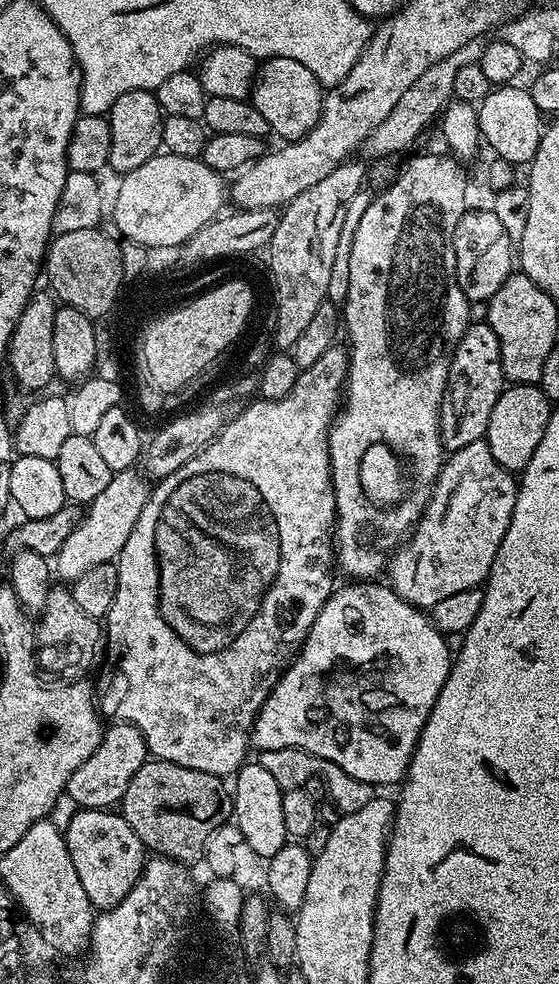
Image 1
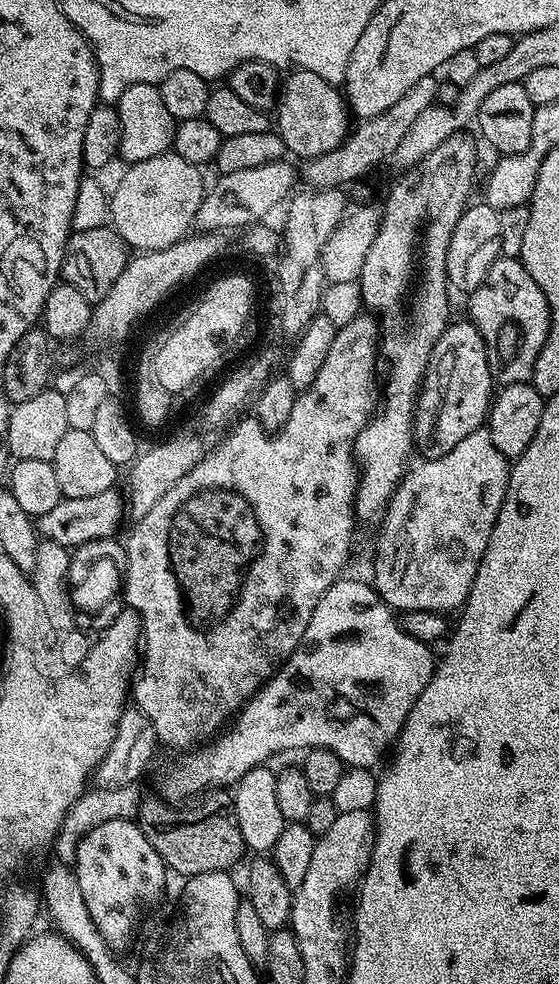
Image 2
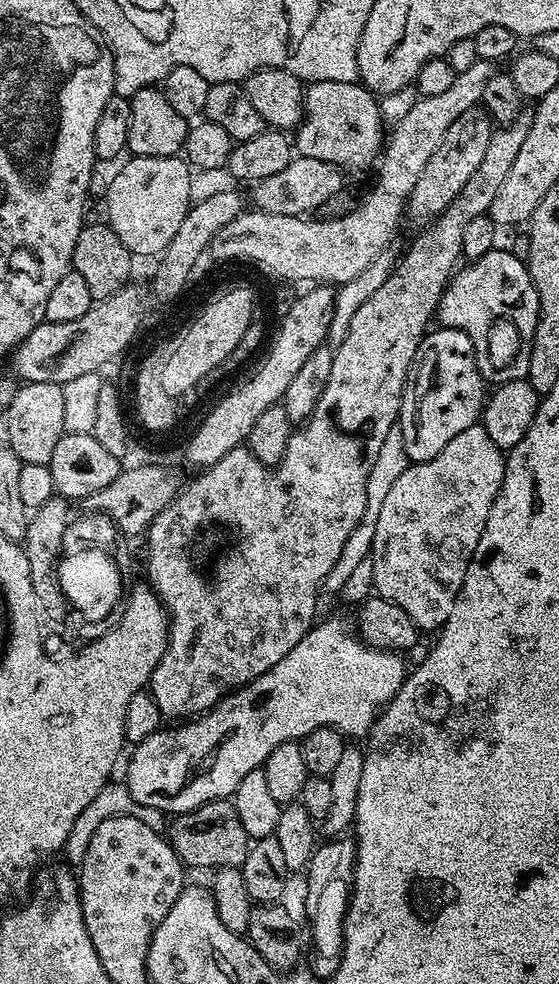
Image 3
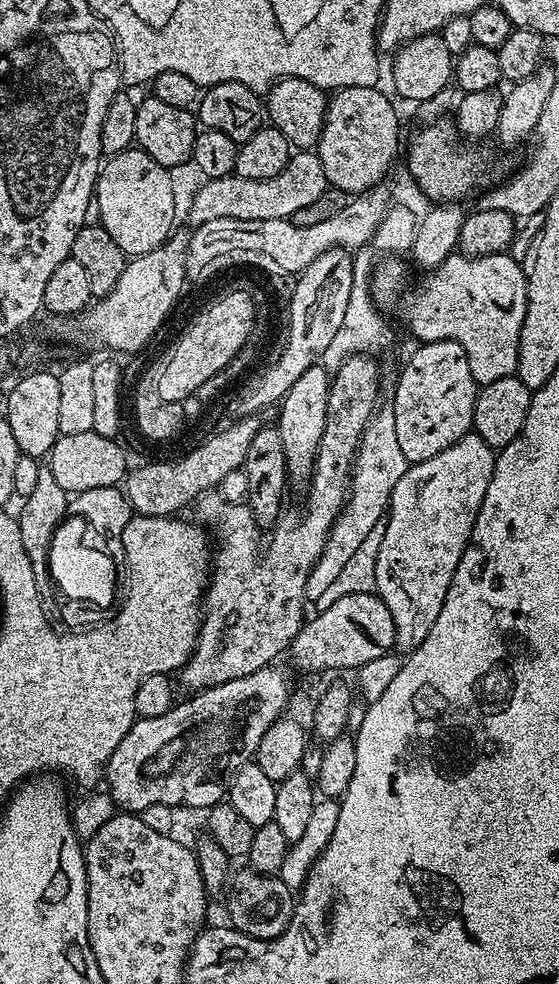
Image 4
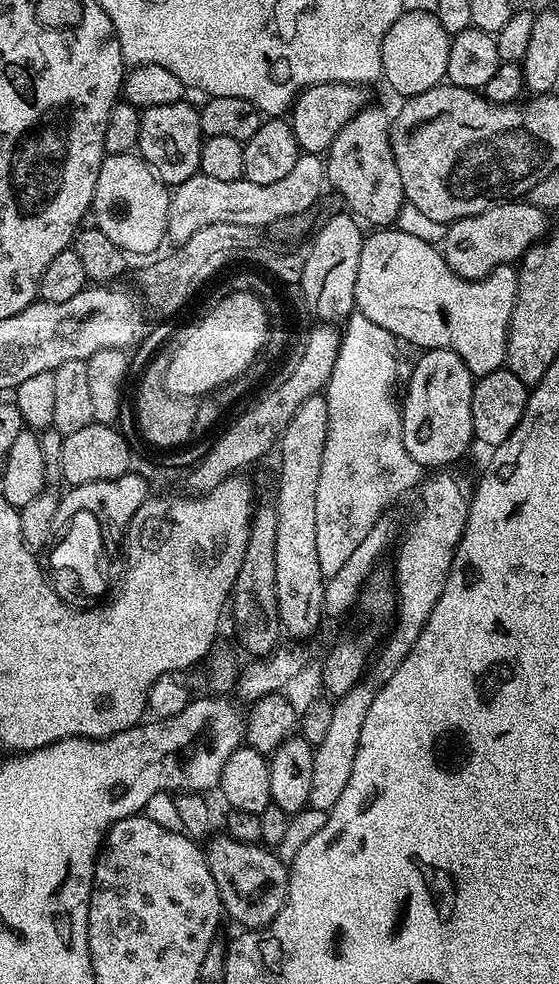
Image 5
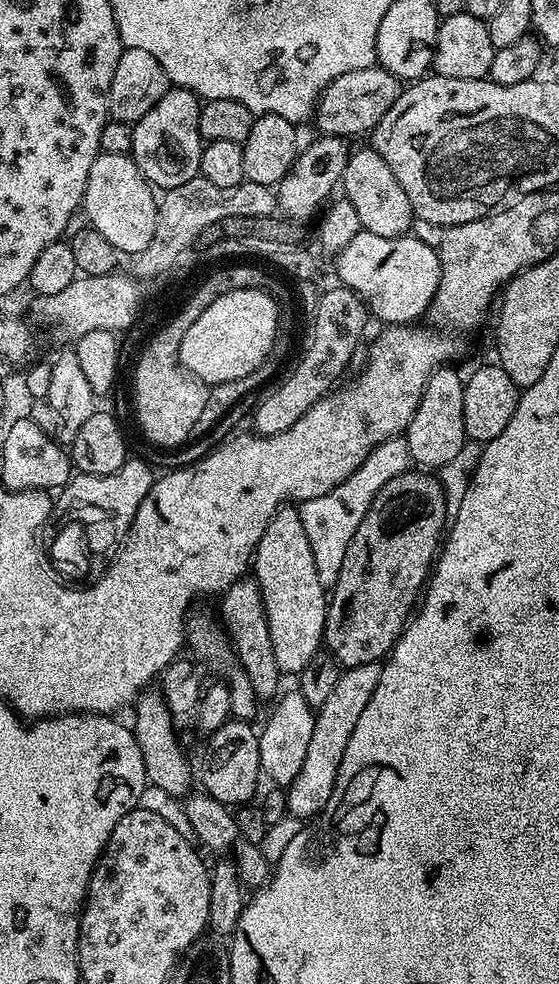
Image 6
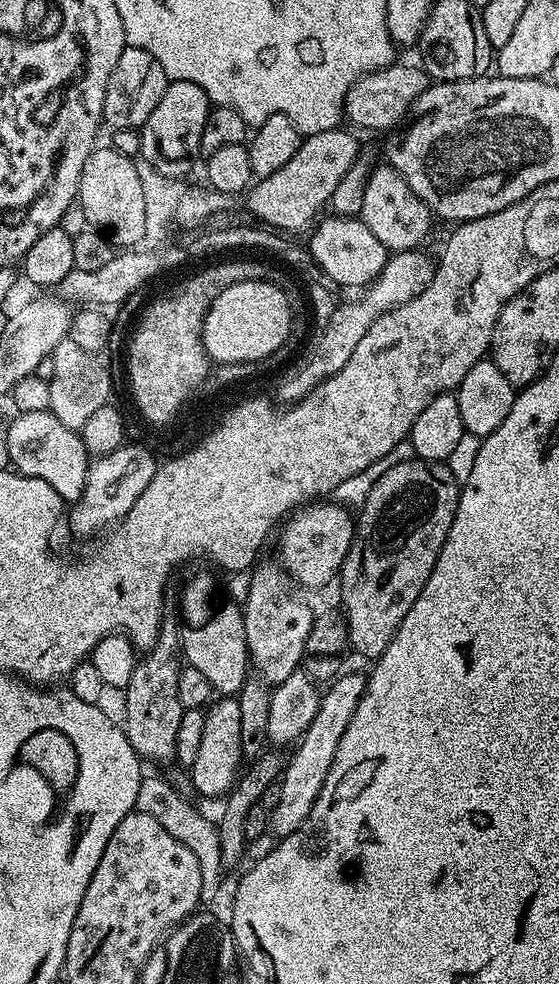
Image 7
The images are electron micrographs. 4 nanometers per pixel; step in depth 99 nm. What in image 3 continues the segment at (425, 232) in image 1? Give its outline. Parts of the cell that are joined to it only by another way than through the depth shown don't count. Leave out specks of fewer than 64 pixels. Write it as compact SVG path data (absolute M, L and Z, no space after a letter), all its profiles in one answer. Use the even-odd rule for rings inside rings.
M480 106L466 110L466 114L461 114L451 124L450 130L446 130L446 138L442 138L442 146L434 150L434 158L426 162L426 170L422 170L414 190L408 195L407 219L412 219L416 226L430 224L442 214L442 210L446 210L446 206L450 206L450 202L454 202L454 198L458 198L458 190L470 182L470 174L474 174L482 163L493 131L492 117Z

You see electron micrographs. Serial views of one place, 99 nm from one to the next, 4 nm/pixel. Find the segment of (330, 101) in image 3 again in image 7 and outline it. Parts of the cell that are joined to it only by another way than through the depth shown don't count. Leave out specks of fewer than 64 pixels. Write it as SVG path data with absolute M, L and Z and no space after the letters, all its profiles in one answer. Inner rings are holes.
M387 166L373 167L369 171L359 219L364 221L370 234L374 234L374 238L378 238L378 242L382 242L382 246L392 254L423 245L424 235L434 223L434 217L422 202L422 198L418 198L418 194L414 194L414 190L406 186L402 177Z

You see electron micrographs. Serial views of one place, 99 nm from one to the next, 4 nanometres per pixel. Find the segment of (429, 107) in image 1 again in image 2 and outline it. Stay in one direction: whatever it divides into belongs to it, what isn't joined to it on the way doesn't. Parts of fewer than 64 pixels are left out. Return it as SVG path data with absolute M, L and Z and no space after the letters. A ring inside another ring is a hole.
M435 75L426 78L418 78L418 82L414 82L414 86L410 86L410 90L406 90L406 94L402 94L402 98L398 98L398 102L394 102L394 106L390 106L390 110L386 110L382 114L378 114L374 118L357 123L354 131L349 135L344 143L337 146L334 150L330 150L324 156L317 156L309 159L308 164L302 168L302 176L309 180L313 189L339 188L351 185L353 182L365 179L371 168L376 168L384 159L395 157L398 150L398 142L402 142L402 138L406 138L406 130L410 130L410 126L414 126L414 122L418 119L418 114L422 114L431 104L437 103L436 90L438 80Z

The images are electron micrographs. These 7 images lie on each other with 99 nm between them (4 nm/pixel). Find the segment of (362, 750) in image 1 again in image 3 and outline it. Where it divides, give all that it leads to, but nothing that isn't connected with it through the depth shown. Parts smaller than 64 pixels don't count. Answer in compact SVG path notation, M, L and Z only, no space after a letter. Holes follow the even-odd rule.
M332 616L329 620L321 619L319 622L313 623L310 631L302 638L302 642L298 642L298 646L294 646L294 650L290 650L290 654L286 654L286 658L282 658L282 662L278 662L267 672L258 678L254 678L250 683L244 684L241 688L237 688L235 692L229 692L223 696L214 707L208 709L207 712L195 717L189 718L183 722L177 723L175 726L161 727L160 731L150 734L138 745L131 749L132 757L128 760L128 788L127 795L132 797L134 802L138 802L142 806L150 806L162 810L165 814L183 814L192 812L195 808L201 808L206 802L211 800L223 800L231 797L235 793L236 787L242 782L242 778L246 778L246 774L263 769L266 758L270 758L270 754L287 740L295 740L297 742L309 736L314 730L319 728L336 728L346 738L352 736L367 737L372 731L373 724L376 723L378 713L383 709L384 705L389 704L394 698L394 694L398 694L398 690L404 684L406 675L406 667L404 668L403 655L397 654L392 650L383 648L374 648L371 644L367 644L362 639L352 624L348 620L343 620L340 616Z

